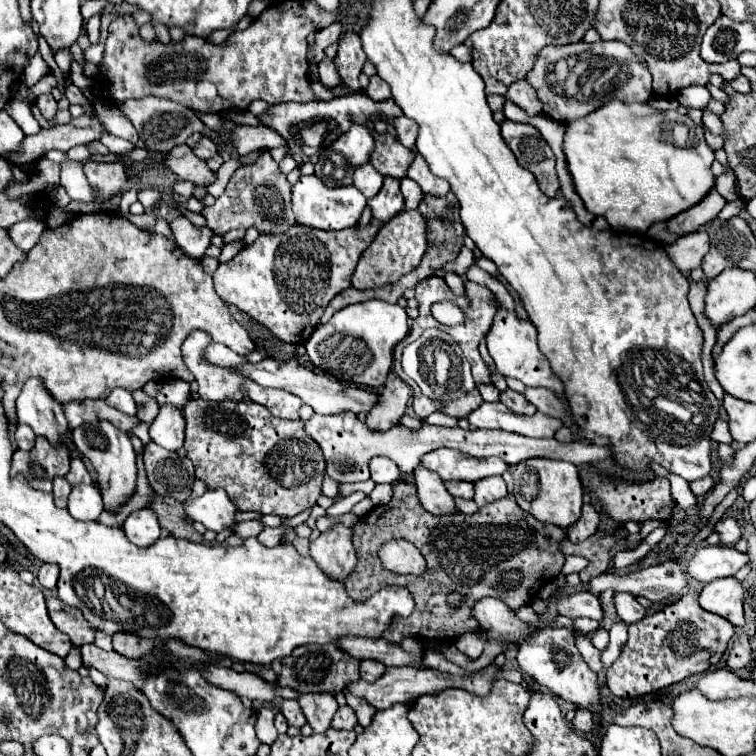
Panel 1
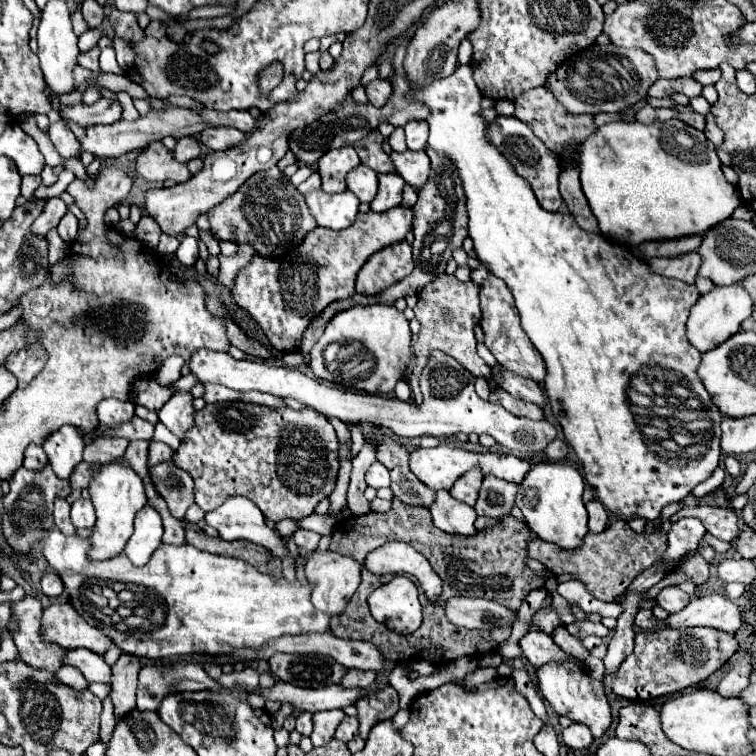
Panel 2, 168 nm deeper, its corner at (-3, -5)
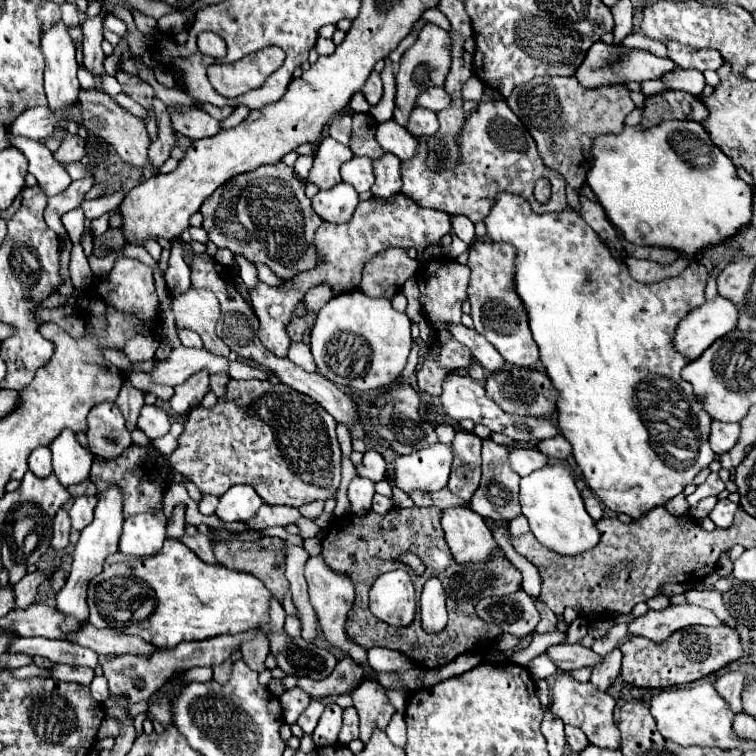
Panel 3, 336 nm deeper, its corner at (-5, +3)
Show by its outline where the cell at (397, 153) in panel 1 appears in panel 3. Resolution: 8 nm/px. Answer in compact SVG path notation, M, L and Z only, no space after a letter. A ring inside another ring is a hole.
M355 113L353 115L353 137L351 137L351 151L355 155L365 155L371 159L381 159L385 151L375 139L377 121L369 113Z

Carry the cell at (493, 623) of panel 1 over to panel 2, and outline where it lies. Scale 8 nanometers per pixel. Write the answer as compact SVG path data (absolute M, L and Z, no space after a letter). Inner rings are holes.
M529 631L521 641L519 641L525 657L531 661L533 667L541 667L545 663L581 663L579 659L573 659L573 655L567 655L565 651L561 651L551 635L543 633L543 631Z

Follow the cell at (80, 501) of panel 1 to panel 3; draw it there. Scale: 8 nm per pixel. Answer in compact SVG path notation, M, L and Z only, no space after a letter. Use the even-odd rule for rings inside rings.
M81 495L75 499L73 507L69 509L69 515L71 515L71 523L73 523L73 529L81 531L83 527L87 527L93 519L93 509L95 509L95 503L97 503L97 497L89 497L89 495Z

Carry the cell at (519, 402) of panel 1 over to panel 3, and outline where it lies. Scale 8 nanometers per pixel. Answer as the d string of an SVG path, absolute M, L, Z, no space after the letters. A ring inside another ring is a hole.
M507 367L509 371L501 371L495 375L487 377L485 389L487 395L491 395L491 399L507 413L513 415L533 415L533 417L547 417L555 411L555 401L559 397L559 393L553 389L551 381L547 379L545 373L539 371L531 371L531 369L521 369L521 367Z

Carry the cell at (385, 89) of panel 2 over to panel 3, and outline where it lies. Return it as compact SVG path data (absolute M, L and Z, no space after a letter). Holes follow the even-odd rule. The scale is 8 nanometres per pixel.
M373 71L371 75L369 75L369 79L367 79L367 83L363 85L363 95L365 95L365 99L369 101L369 105L377 105L379 103L379 99L381 99L381 95L383 95L383 83L381 83L381 75L377 73L377 71Z

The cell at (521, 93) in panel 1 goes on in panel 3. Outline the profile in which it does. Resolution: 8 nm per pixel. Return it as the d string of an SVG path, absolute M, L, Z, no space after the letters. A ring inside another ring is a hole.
M535 77L515 87L511 97L507 97L507 105L537 141L543 163L563 175L567 183L567 205L579 213L579 191L591 167L591 143L597 135L619 133L625 127L625 117L635 109L629 89L619 85L587 91L579 87L575 77Z

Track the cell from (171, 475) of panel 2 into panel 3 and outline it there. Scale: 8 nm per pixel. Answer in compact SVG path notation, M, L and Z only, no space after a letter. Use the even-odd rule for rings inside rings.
M177 503L173 509L173 515L167 523L167 537L181 537L185 533L185 503Z

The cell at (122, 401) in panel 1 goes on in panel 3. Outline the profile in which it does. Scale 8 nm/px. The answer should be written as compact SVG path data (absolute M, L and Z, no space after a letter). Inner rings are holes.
M103 401L95 405L89 411L87 423L89 423L87 431L89 447L95 455L103 459L113 459L121 455L133 443L129 431L125 429L125 419L117 403L113 401Z

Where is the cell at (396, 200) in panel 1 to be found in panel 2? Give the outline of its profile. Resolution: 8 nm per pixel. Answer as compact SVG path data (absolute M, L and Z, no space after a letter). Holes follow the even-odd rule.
M397 173L379 175L379 191L377 191L375 199L371 201L371 209L381 213L381 211L401 205L403 187L405 187L405 181L401 179L401 175L397 175Z

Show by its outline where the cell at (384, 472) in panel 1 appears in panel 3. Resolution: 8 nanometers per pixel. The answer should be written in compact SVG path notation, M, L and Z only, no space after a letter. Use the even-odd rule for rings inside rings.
M365 451L365 457L361 465L357 465L357 473L361 477L367 477L371 481L383 481L385 479L385 461L377 451Z

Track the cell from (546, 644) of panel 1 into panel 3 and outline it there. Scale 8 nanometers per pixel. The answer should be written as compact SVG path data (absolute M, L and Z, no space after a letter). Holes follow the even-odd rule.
M563 671L563 673L557 675L551 693L553 693L553 703L551 703L549 709L557 717L561 717L563 723L569 723L569 725L575 725L575 727L583 729L593 745L609 747L609 749L619 747L619 729L617 729L615 719L613 719L615 699L609 693L601 691L591 681L581 683L577 679L573 679L573 675L569 671Z

